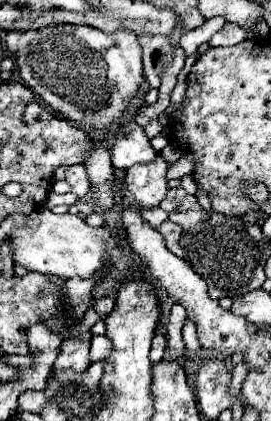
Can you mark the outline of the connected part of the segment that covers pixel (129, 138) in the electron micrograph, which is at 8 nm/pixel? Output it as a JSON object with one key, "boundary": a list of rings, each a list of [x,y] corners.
{"boundary":[[[130,121],[128,125],[116,131],[112,147],[112,165],[116,169],[128,169],[138,163],[152,163],[154,159],[156,151],[152,149],[140,125]]]}

